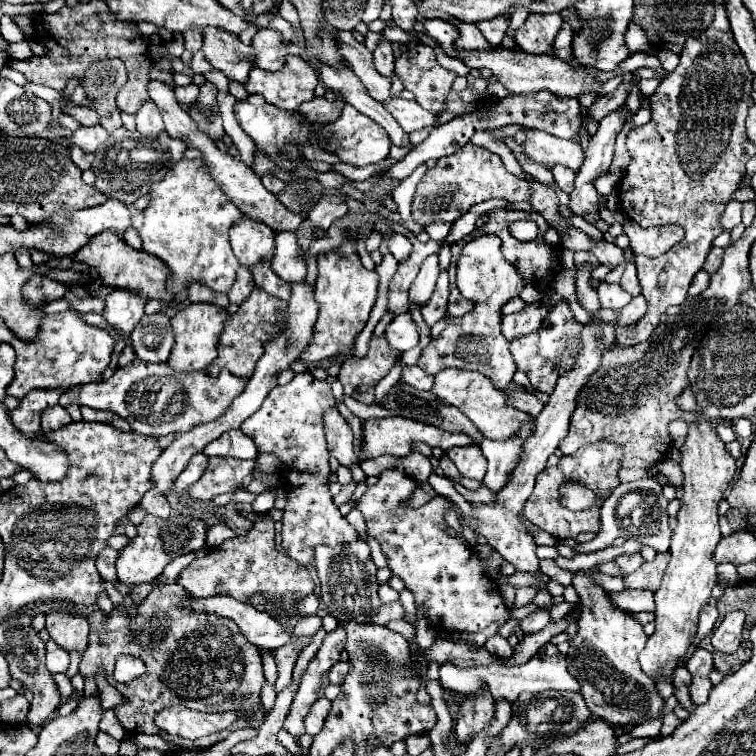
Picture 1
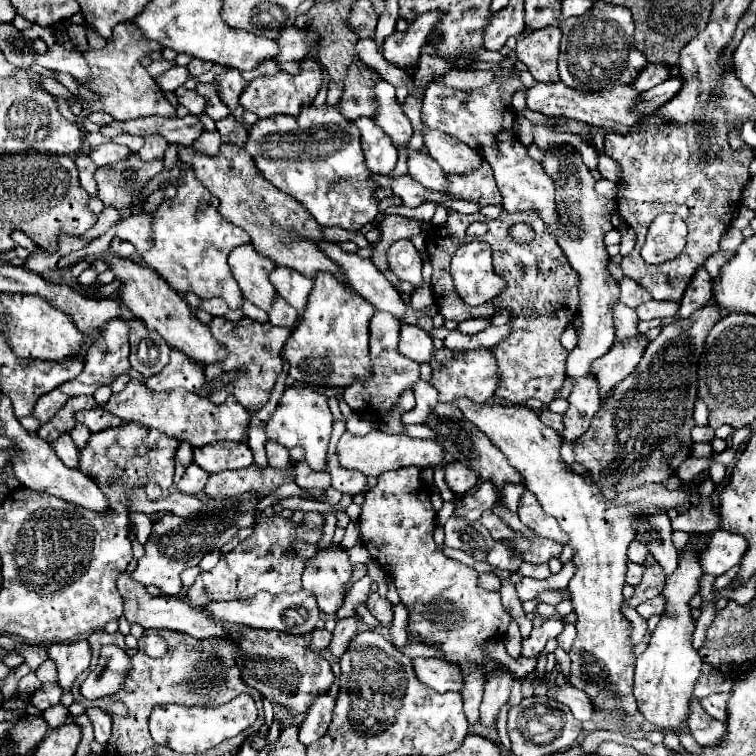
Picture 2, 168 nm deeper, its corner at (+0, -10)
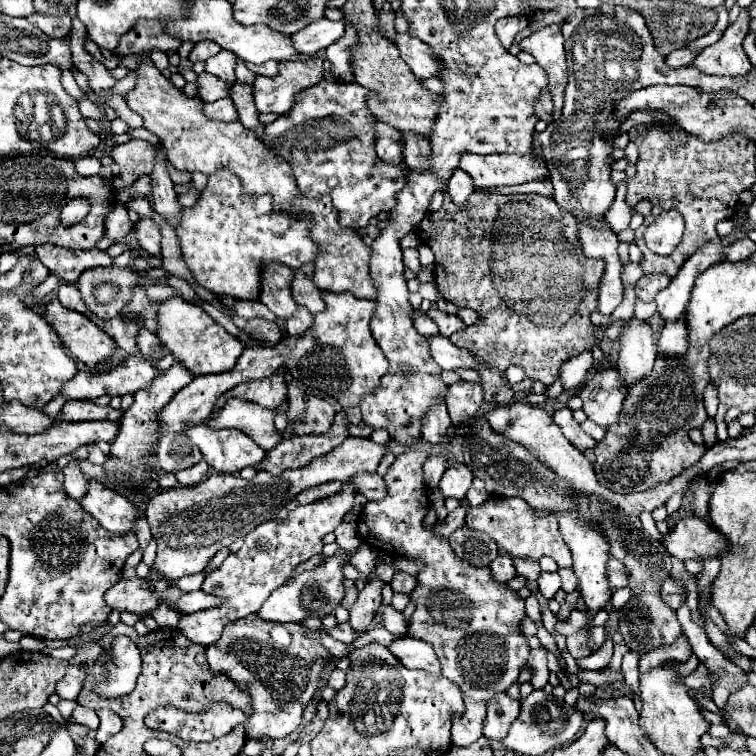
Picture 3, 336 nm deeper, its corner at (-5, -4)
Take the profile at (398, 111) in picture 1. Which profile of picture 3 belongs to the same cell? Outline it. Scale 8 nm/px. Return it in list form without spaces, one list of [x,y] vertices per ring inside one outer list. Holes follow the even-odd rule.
[[[465,153],[459,168],[471,174],[477,188],[481,186],[515,186],[549,176],[549,168],[541,156],[519,156],[519,154]]]

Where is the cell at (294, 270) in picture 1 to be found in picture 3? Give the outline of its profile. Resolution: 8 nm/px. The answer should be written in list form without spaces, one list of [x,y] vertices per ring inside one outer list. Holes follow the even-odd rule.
[[[303,266],[299,268],[299,272],[295,272],[295,280],[293,280],[293,296],[295,302],[299,306],[305,306],[311,314],[317,314],[325,308],[323,302],[323,292],[317,288],[317,284],[313,282],[313,266]]]

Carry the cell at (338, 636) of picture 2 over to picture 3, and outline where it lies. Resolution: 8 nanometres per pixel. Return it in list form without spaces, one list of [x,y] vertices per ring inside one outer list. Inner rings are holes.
[[[375,574],[371,576],[371,580],[365,584],[365,588],[359,592],[359,598],[353,606],[353,610],[349,612],[349,624],[357,630],[363,632],[369,628],[369,624],[373,622],[375,610],[381,604],[381,590],[383,590],[385,582],[379,580]]]

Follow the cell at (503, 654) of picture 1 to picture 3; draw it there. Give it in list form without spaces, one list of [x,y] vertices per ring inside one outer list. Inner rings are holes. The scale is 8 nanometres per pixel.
[[[505,692],[493,696],[487,704],[487,716],[483,722],[483,736],[491,740],[503,740],[509,732],[511,722],[519,716],[519,702],[511,700]]]

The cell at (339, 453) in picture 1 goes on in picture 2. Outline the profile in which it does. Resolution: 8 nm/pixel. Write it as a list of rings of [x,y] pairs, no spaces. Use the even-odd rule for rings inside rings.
[[[332,454],[328,460],[328,474],[332,476],[332,488],[340,492],[352,492],[358,494],[366,486],[366,476],[358,470],[342,468],[338,462],[338,454]]]

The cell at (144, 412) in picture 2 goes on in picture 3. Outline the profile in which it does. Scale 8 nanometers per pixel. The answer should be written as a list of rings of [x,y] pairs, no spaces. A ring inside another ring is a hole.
[[[231,398],[223,406],[219,418],[209,420],[207,424],[211,424],[211,428],[237,428],[255,440],[255,444],[259,444],[263,450],[271,450],[281,440],[273,418],[275,412],[269,408]]]

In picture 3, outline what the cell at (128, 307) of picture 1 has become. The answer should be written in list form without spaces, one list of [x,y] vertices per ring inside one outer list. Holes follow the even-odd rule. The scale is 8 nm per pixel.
[[[129,356],[129,360],[125,360],[121,366],[109,372],[99,374],[77,372],[75,380],[69,380],[63,386],[63,396],[67,400],[91,400],[103,394],[109,396],[135,394],[137,390],[147,388],[159,374],[161,372],[147,364],[143,356]]]

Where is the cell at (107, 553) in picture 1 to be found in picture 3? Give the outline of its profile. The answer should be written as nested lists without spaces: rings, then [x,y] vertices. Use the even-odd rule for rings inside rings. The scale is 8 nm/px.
[[[143,578],[119,580],[105,592],[105,602],[113,610],[133,614],[145,614],[159,604],[159,600],[155,600],[155,596],[151,594],[147,580]]]

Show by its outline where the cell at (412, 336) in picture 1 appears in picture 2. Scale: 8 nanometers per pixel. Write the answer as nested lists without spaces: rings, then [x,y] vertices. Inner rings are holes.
[[[402,324],[398,352],[402,356],[418,362],[418,364],[430,362],[430,358],[432,358],[432,338],[424,330],[420,330],[418,326]]]

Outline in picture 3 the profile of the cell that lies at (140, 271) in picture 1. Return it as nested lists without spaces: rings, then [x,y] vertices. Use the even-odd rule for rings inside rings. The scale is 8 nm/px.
[[[179,296],[161,302],[157,336],[171,350],[177,362],[181,362],[193,376],[229,372],[235,366],[241,352],[245,350],[245,346],[223,326],[219,326],[209,314],[205,314],[199,306],[185,302]]]

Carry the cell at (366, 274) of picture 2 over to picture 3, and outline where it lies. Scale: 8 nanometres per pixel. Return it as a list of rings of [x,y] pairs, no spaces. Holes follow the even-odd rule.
[[[415,310],[413,320],[415,320],[415,328],[421,332],[421,336],[425,336],[425,338],[439,336],[439,328],[437,328],[437,324],[435,324],[427,314],[421,314],[419,310]]]

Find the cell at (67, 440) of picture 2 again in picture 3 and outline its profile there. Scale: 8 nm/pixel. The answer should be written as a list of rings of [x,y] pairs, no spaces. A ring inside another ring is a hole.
[[[67,466],[63,470],[65,474],[65,492],[73,500],[81,500],[87,494],[87,480],[83,478],[83,472],[79,466]]]

